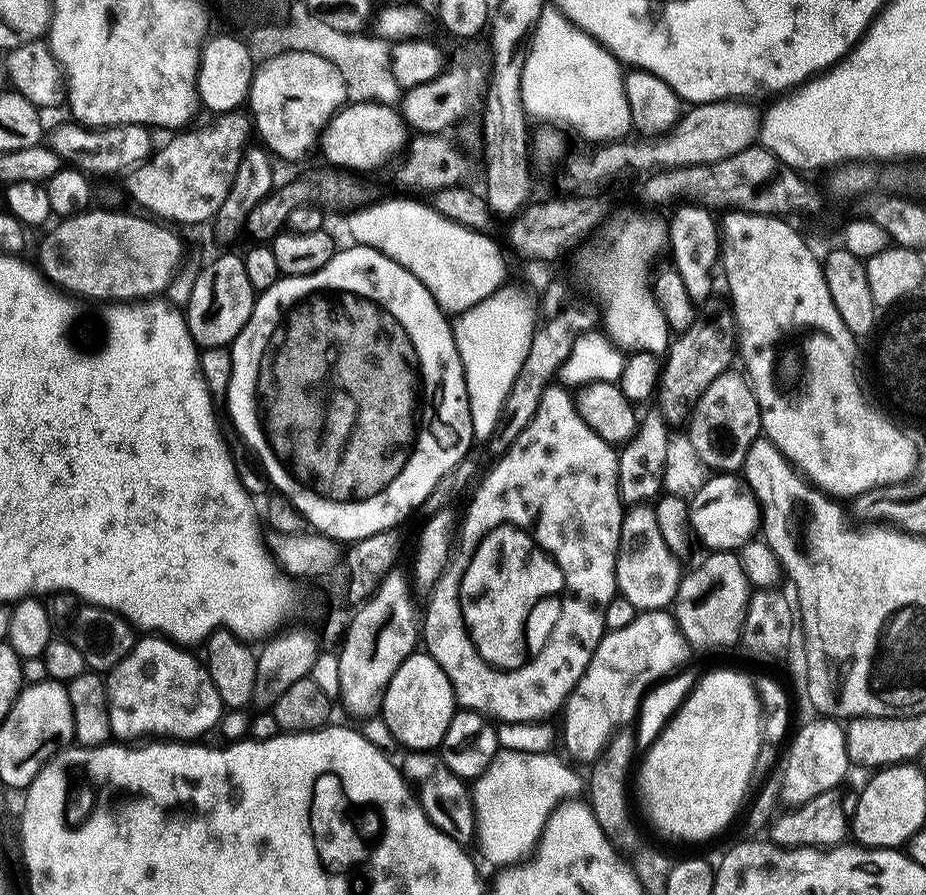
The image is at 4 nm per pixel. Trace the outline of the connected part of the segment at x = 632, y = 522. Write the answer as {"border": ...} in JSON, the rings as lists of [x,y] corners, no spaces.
{"border":[[[634,506],[624,515],[616,551],[616,587],[637,610],[667,609],[676,599],[682,579],[681,561],[666,546],[658,530],[656,510],[652,506]]]}

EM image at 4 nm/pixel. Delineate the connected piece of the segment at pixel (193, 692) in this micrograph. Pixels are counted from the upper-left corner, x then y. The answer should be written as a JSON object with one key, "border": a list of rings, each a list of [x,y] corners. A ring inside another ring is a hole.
{"border":[[[148,634],[143,638],[137,639],[135,646],[130,650],[130,654],[126,654],[126,658],[122,658],[122,662],[118,662],[106,676],[108,685],[108,709],[110,710],[110,726],[112,727],[113,737],[120,742],[135,741],[135,736],[144,736],[140,738],[171,738],[176,742],[192,742],[197,738],[204,738],[208,731],[215,729],[219,725],[220,717],[225,711],[224,703],[218,698],[218,690],[214,686],[214,682],[210,678],[207,667],[199,659],[196,660],[191,656],[187,647],[181,646],[159,634]]]}

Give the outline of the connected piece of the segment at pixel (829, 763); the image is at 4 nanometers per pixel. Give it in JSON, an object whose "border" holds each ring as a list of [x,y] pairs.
{"border":[[[814,719],[816,720],[802,725],[797,732],[795,729],[786,748],[786,759],[783,761],[785,764],[782,764],[784,785],[780,791],[780,799],[788,806],[804,804],[818,794],[832,792],[848,776],[850,761],[844,733],[845,725],[839,719]]]}

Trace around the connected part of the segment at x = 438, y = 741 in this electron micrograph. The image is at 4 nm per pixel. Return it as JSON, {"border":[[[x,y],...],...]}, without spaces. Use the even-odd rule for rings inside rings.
{"border":[[[424,650],[413,652],[406,662],[402,662],[402,666],[398,666],[394,678],[390,678],[388,688],[384,691],[384,724],[404,750],[432,752],[439,749],[457,711],[456,695],[450,686],[450,678],[446,678],[442,666],[438,666],[438,662],[434,662],[434,658]]]}

